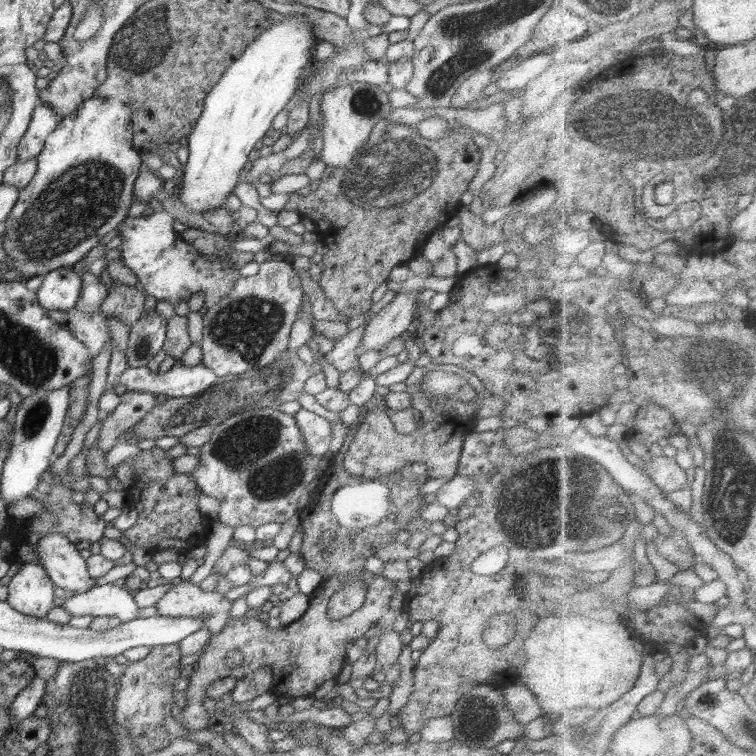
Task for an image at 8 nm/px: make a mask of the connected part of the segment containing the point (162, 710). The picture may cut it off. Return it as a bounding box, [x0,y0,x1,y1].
[114,645,182,754]

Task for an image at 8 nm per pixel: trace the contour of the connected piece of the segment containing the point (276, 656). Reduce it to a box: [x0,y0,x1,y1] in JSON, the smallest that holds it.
[180,569,396,732]

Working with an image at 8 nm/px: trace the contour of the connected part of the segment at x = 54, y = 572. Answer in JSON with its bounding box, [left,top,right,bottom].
[34,535,96,595]

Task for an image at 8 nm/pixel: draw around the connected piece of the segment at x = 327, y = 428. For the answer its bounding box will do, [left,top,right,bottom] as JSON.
[294,408,332,457]

